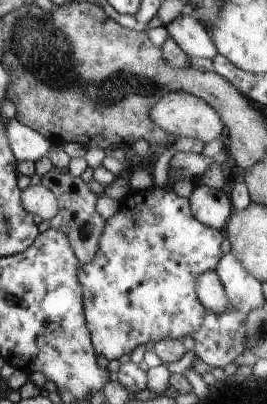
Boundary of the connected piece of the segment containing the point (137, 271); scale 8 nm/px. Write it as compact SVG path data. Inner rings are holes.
M171 185L163 187L152 186L149 189L135 190L131 189L129 194L126 194L120 202L119 210L115 214L105 220L105 228L99 236L97 254L95 260L89 264L83 264L78 274L79 284L82 284L83 300L85 301L86 323L89 325L90 336L93 338L94 348L101 356L106 356L107 360L125 359L129 357L135 348L139 346L148 346L158 343L160 340L173 339L183 340L187 335L194 335L195 332L202 327L206 320L206 307L198 296L199 279L202 272L215 270L218 263L221 262L224 255L221 251L221 243L226 238L225 232L222 229L214 229L208 225L204 225L202 221L194 216L193 210L190 208L188 198L179 198L177 194L173 194Z

